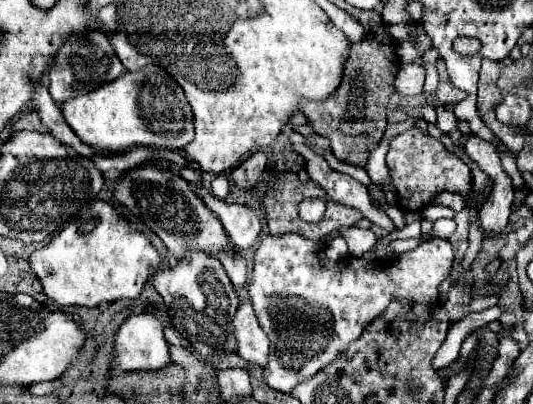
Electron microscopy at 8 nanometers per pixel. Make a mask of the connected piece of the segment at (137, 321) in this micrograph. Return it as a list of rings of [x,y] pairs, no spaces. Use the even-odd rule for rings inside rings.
[[[133,315],[123,327],[115,333],[115,359],[113,369],[121,371],[159,371],[171,365],[169,343],[163,337],[163,325],[153,315]]]

